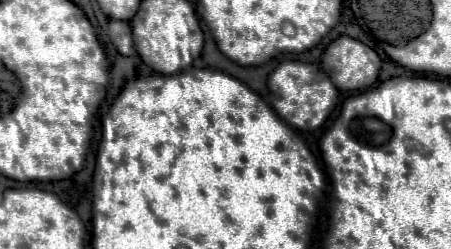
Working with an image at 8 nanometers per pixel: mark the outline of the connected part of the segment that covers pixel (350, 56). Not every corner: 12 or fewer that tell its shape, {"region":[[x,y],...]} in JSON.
{"region":[[340,36],[322,68],[340,90],[378,80],[380,56]]}

